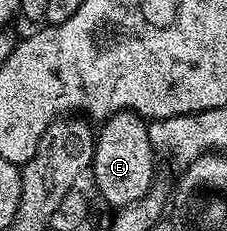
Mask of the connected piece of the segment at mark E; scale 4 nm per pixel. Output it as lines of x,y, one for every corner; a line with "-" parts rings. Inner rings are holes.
130,111
109,117
98,126
95,154
91,160
89,173
90,176
95,176
95,185
99,188
99,193
103,196
105,204
112,205
112,210
118,211
125,208
129,203
137,203
137,199
144,197
153,187
154,181
151,180
155,177
157,154
151,148
147,127
148,122
144,118
137,117

